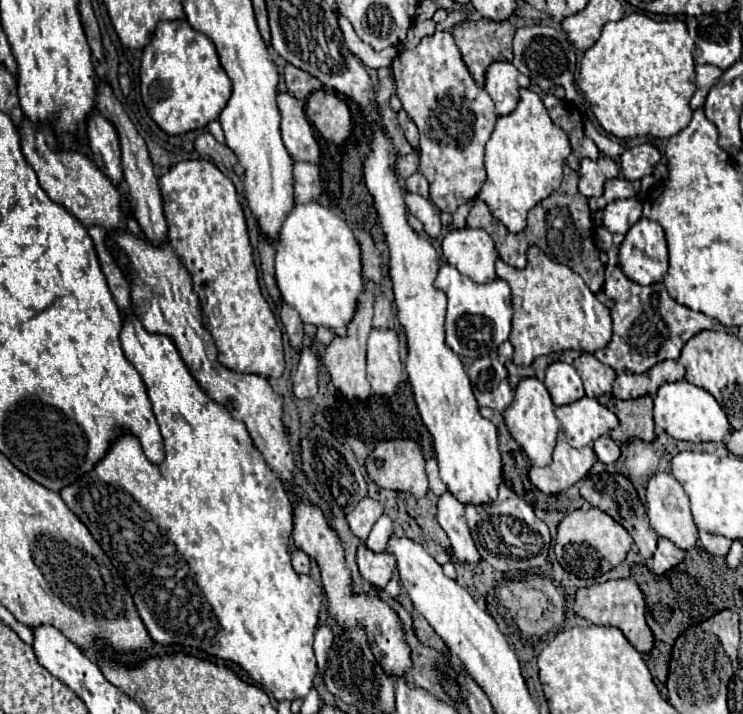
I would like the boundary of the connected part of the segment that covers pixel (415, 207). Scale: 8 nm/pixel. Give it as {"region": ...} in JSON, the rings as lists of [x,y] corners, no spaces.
{"region":[[[404,193],[404,201],[408,205],[408,211],[412,215],[416,215],[422,225],[424,225],[424,233],[430,239],[438,239],[442,225],[440,225],[440,209],[432,205],[432,201],[420,197],[420,195],[412,195],[412,193]]]}

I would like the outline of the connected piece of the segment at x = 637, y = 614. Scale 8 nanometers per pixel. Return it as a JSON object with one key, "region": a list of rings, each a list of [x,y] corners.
{"region":[[[612,579],[602,585],[592,585],[592,587],[580,589],[576,593],[574,611],[576,611],[576,615],[584,617],[592,625],[618,627],[624,633],[624,637],[634,645],[634,649],[640,653],[648,653],[654,647],[654,635],[652,635],[650,627],[646,625],[646,617],[644,617],[644,613],[646,613],[644,595],[638,589],[634,579]]]}

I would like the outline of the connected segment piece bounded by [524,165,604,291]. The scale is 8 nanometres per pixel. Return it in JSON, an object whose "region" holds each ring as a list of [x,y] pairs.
{"region":[[[568,165],[564,167],[564,181],[558,191],[554,191],[548,199],[538,203],[528,215],[528,227],[524,231],[528,245],[538,245],[552,261],[568,265],[578,271],[582,279],[592,289],[602,289],[604,285],[604,265],[600,261],[600,251],[594,243],[594,225],[590,219],[590,209],[586,197],[578,191],[578,173]]]}

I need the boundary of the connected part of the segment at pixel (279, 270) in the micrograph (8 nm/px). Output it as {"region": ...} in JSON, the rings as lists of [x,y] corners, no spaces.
{"region":[[[306,203],[296,205],[294,211],[286,217],[280,239],[276,243],[276,281],[282,291],[284,301],[298,311],[304,323],[310,323],[314,327],[326,327],[332,329],[334,335],[344,337],[346,327],[356,315],[358,309],[358,297],[366,289],[366,281],[362,277],[362,257],[360,257],[360,245],[350,227],[342,217],[338,217],[332,209],[320,205],[320,203]]]}

